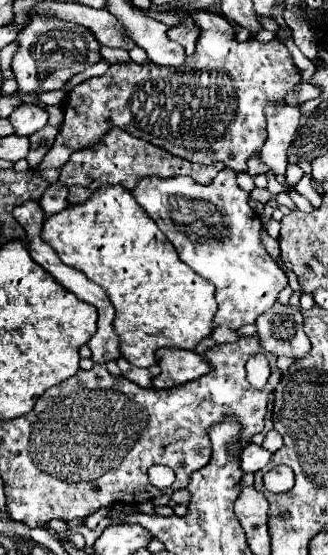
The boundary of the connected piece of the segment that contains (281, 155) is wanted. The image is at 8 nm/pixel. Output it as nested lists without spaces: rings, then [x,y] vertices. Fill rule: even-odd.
[[[268,106],[268,140],[262,146],[260,158],[276,176],[284,175],[288,168],[288,148],[292,146],[300,122],[300,110],[292,106]]]

